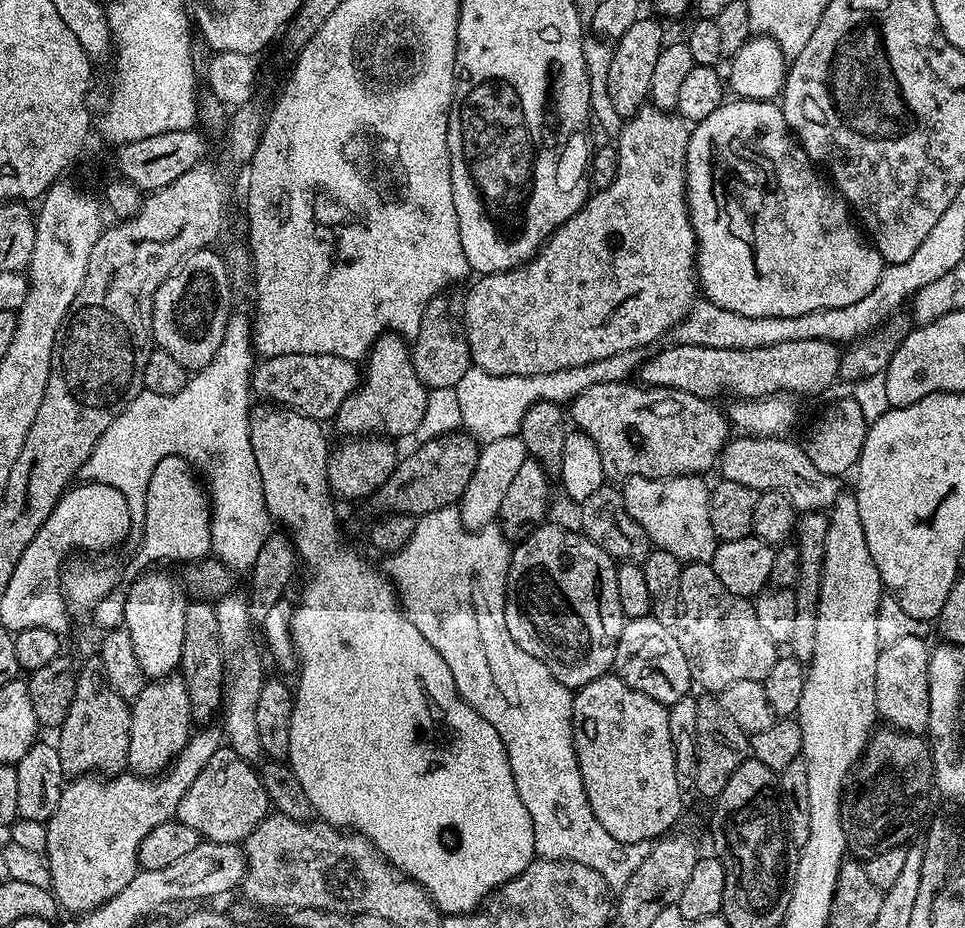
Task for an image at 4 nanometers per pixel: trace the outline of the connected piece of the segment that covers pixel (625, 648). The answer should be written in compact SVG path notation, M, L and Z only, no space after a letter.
M651 614L633 620L625 619L618 646L614 650L612 667L614 674L626 682L626 686L665 706L678 702L678 698L689 695L694 688L690 662L686 662L686 654L682 654L682 646L678 646L675 631L655 620Z

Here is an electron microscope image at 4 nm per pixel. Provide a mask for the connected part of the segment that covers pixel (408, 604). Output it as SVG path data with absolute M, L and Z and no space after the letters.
M453 506L442 510L434 510L430 514L419 517L412 525L412 533L406 542L406 546L401 552L385 559L388 561L382 565L382 568L388 579L392 581L393 588L396 589L400 606L404 609L404 615L407 616L410 622L414 622L414 626L418 626L422 638L426 638L426 642L430 642L430 646L434 646L434 650L438 650L438 654L442 654L446 666L450 666L450 674L454 674L454 686L458 690L458 694L475 712L482 714L482 718L486 718L486 722L490 722L490 726L494 726L494 730L498 730L498 738L502 738L502 746L506 746L506 758L510 762L510 770L514 774L514 786L518 790L518 798L522 798L522 806L526 806L526 810L530 814L530 822L534 822L534 846L536 847L537 857L546 860L572 860L575 863L581 863L582 866L597 871L608 884L609 889L619 890L626 886L630 874L634 874L634 870L638 870L638 866L642 866L642 862L646 862L649 845L647 843L623 844L618 842L610 834L606 834L606 830L602 830L602 822L598 822L598 818L594 818L582 782L576 751L572 745L573 689L567 688L562 682L558 682L558 678L554 678L554 674L550 674L548 667L542 662L538 662L538 658L522 651L514 642L514 638L510 638L510 630L506 630L504 607L506 606L506 578L508 577L511 556L510 541L501 534L499 527L489 526L479 530L469 530L465 528L462 522L459 507Z

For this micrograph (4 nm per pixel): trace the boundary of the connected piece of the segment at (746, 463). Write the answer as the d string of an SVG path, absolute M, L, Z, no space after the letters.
M740 434L740 437L729 439L718 461L719 475L726 480L742 482L750 486L757 494L762 492L782 492L800 512L824 512L831 509L837 498L842 495L841 477L822 474L814 462L804 453L799 443L788 438L775 436L754 436Z

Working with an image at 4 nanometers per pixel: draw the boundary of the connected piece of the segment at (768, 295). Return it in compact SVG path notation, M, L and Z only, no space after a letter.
M732 98L720 104L718 110L714 110L714 114L698 121L688 133L684 185L688 195L688 213L692 219L692 229L698 245L696 253L698 280L702 285L703 295L718 306L722 306L734 314L746 314L750 318L762 318L763 316L790 318L798 314L810 314L810 310L854 306L854 302L866 298L866 294L870 294L874 290L874 286L878 286L878 278L884 273L886 267L884 259L862 235L861 229L848 207L847 200L821 175L817 165L813 164L812 159L804 153L804 149L800 147L792 129L788 127L784 109L779 103L771 100Z

